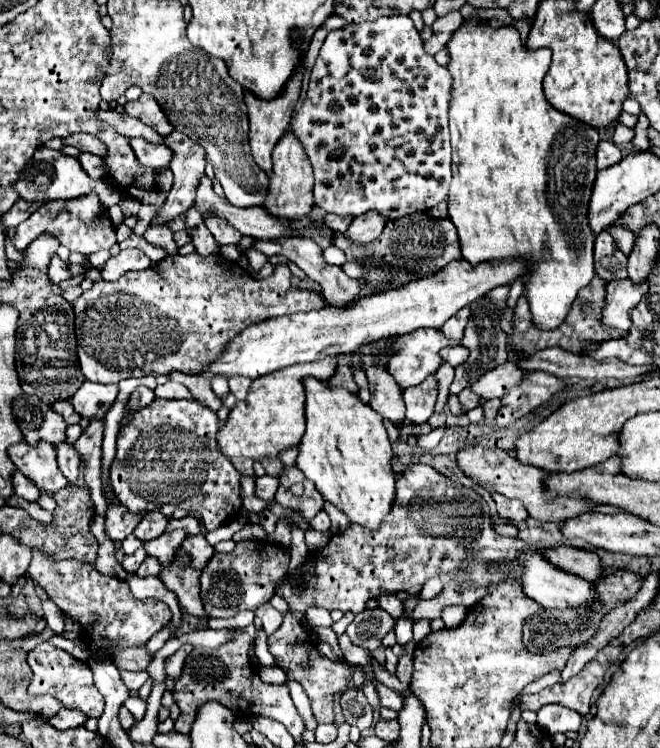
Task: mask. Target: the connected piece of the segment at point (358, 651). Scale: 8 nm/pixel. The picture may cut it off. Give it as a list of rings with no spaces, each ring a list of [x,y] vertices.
[[[345,633],[339,637],[339,649],[343,651],[343,657],[345,657],[351,665],[361,665],[361,667],[365,667],[365,669],[369,671],[367,681],[375,681],[373,671],[371,671],[371,665],[369,665],[369,655],[367,655],[361,647],[351,645],[351,641],[349,641],[349,637],[347,637]]]

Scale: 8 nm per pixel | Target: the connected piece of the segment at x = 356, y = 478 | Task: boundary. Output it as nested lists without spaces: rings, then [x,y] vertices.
[[[315,377],[303,381],[307,393],[307,431],[299,445],[297,467],[305,473],[325,501],[333,503],[353,523],[379,529],[395,503],[397,473],[391,467],[393,451],[383,417],[347,389],[331,389]]]

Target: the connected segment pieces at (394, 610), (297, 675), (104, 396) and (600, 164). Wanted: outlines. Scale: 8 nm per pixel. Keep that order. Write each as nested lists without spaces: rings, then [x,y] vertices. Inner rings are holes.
[[[383,593],[383,595],[377,597],[377,601],[379,601],[379,607],[385,609],[385,611],[389,611],[395,619],[399,619],[399,617],[405,615],[405,605],[403,605],[395,595],[387,595],[387,593]]]
[[[291,611],[283,615],[281,627],[267,637],[267,647],[271,655],[275,657],[277,667],[281,667],[287,673],[287,679],[301,683],[305,693],[311,699],[313,715],[317,717],[319,723],[333,723],[335,721],[335,711],[333,711],[333,697],[339,691],[345,691],[353,687],[353,667],[347,661],[331,661],[325,657],[319,647],[309,639],[311,631],[303,627],[301,619],[293,617]]]
[[[85,381],[73,395],[71,403],[81,417],[93,419],[93,417],[105,417],[115,397],[117,397],[117,385],[101,385]]]
[[[601,141],[597,147],[597,169],[611,167],[621,161],[621,149],[611,141]]]

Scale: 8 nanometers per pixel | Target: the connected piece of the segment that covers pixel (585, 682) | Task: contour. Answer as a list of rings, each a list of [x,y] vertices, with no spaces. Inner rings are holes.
[[[595,659],[571,681],[545,687],[543,691],[539,691],[535,695],[523,695],[519,707],[521,707],[521,711],[525,711],[525,709],[539,711],[545,703],[561,703],[569,709],[579,711],[581,715],[587,715],[591,709],[593,691],[597,691],[597,687],[603,683],[603,675],[605,675],[605,669]]]

